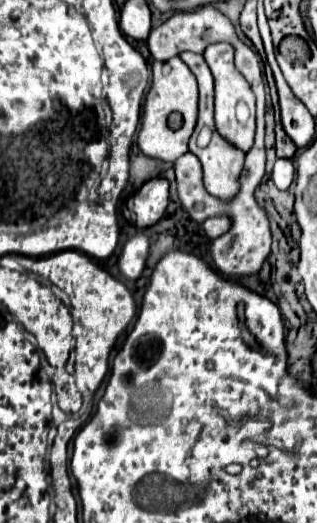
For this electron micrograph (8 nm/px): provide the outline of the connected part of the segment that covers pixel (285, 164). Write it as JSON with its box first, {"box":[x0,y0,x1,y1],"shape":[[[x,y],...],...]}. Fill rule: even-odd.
{"box":[271,159,295,191],"shape":[[[277,159],[275,167],[273,167],[273,173],[271,173],[271,179],[273,179],[277,189],[285,191],[293,181],[293,173],[295,173],[295,169],[293,169],[291,159]]]}

